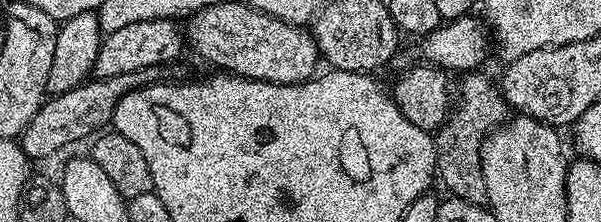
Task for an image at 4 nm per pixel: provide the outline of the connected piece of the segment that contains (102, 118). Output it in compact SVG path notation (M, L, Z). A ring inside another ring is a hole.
M154 65L141 71L129 71L129 75L88 79L82 85L73 87L73 91L54 94L50 99L44 100L37 115L33 115L29 127L25 127L21 135L23 154L35 162L42 157L51 157L54 153L61 152L66 145L75 145L83 140L86 142L92 135L106 130L112 124L117 103L121 103L121 99L129 95L129 91L162 82L163 72L160 66Z

